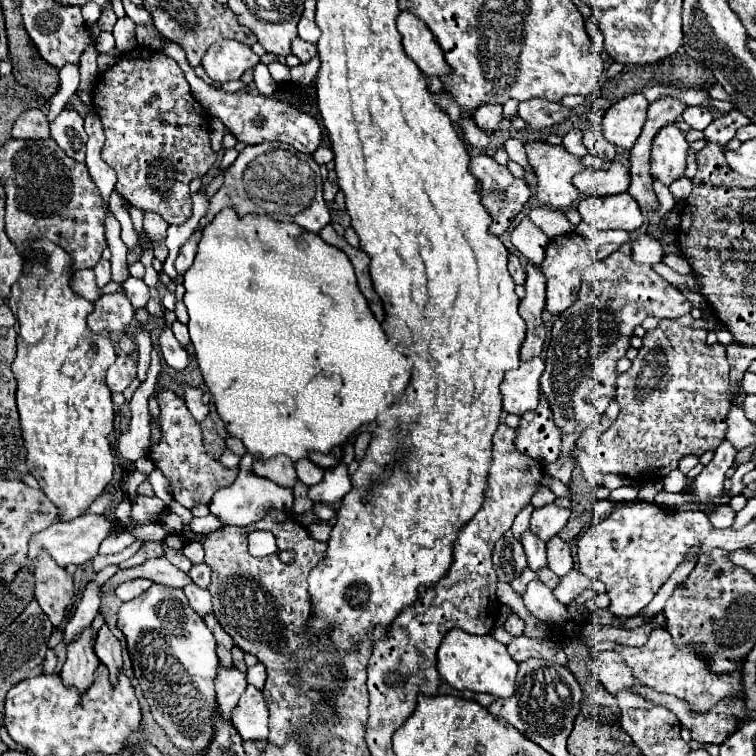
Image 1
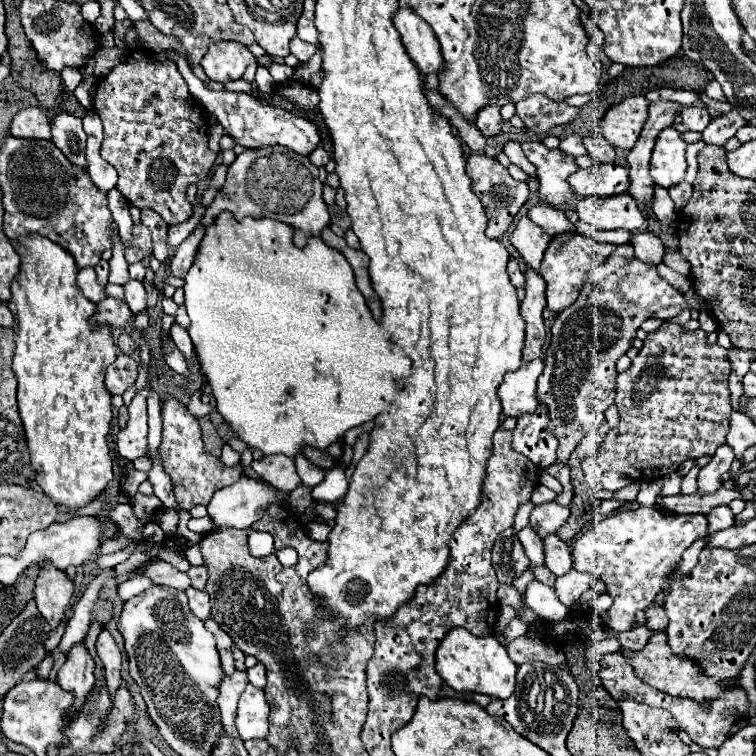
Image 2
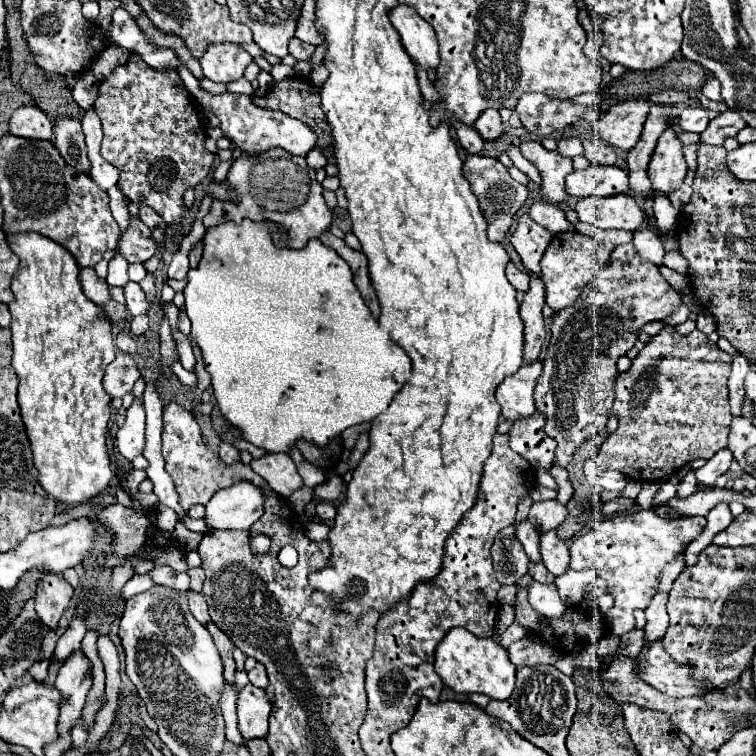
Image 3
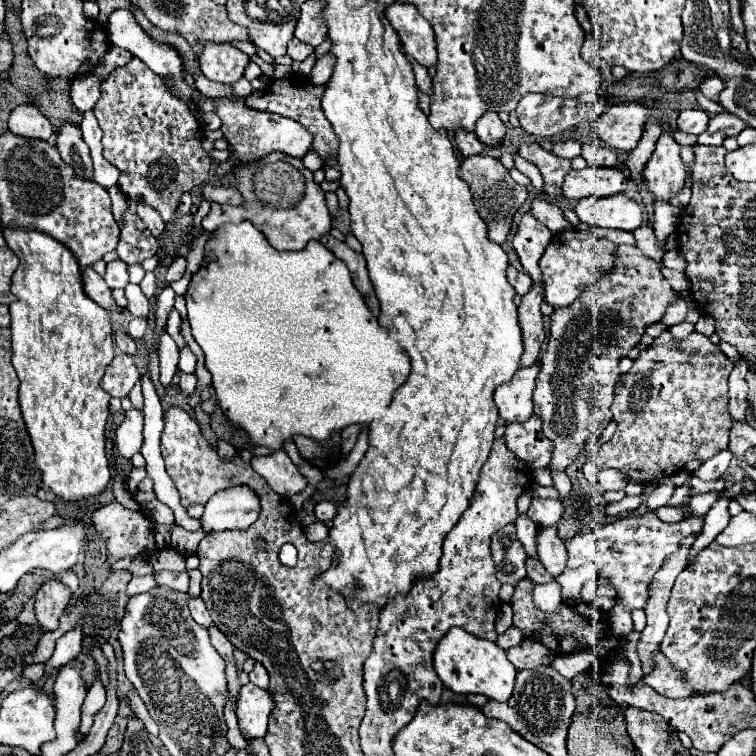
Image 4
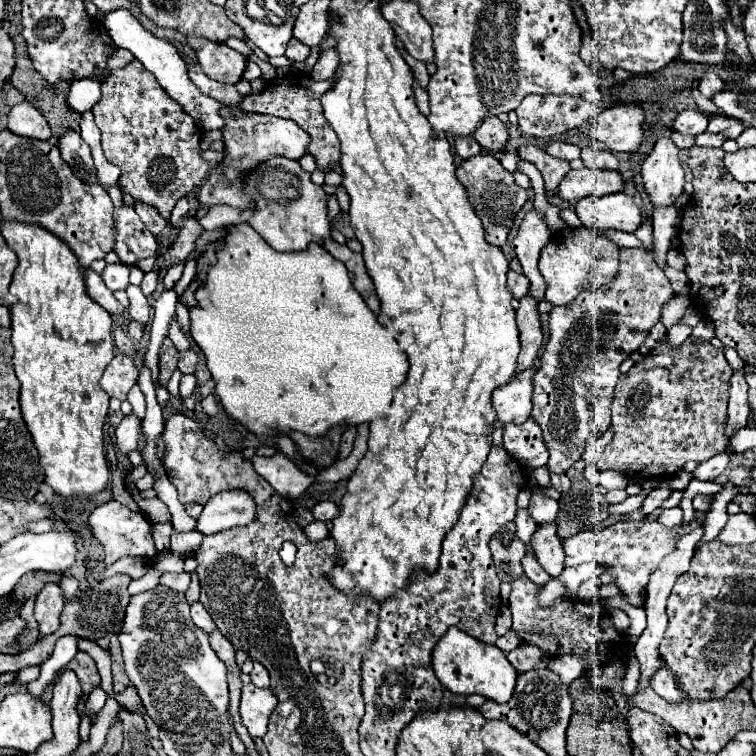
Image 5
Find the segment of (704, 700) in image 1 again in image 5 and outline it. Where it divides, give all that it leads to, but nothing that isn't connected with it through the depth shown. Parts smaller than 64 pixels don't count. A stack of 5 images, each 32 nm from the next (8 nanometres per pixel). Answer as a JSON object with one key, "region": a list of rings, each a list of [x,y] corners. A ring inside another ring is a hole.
{"region":[[[662,664],[662,668],[656,672],[656,676],[650,680],[650,688],[662,696],[666,702],[680,702],[684,698],[684,692],[676,688],[676,680],[672,680],[672,672],[668,672],[668,666]]]}

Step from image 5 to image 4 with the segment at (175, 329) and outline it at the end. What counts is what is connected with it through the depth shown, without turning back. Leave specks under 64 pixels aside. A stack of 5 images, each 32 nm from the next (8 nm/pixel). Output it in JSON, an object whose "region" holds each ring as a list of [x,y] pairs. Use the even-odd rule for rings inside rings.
{"region":[[[174,308],[170,313],[167,324],[167,331],[170,336],[175,341],[177,347],[182,349],[185,345],[187,345],[183,336],[181,335],[181,318],[179,316],[178,311]]]}

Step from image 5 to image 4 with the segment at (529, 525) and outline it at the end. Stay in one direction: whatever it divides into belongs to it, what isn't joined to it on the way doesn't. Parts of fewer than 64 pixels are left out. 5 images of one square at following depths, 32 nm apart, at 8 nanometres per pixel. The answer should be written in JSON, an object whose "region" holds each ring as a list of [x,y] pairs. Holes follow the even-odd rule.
{"region":[[[526,514],[516,518],[516,536],[524,544],[528,556],[536,558],[536,524]]]}

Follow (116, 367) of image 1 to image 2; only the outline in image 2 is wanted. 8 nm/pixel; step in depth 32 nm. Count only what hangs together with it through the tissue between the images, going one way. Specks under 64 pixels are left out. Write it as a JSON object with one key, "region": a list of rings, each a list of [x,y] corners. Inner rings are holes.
{"region":[[[120,354],[112,364],[110,364],[110,372],[106,372],[106,388],[110,394],[124,394],[138,378],[138,364],[134,362],[134,358]]]}

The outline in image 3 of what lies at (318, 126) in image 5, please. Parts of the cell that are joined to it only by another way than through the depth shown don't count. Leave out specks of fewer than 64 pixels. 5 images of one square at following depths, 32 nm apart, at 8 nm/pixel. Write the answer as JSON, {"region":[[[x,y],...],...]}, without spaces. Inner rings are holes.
{"region":[[[292,76],[282,82],[274,82],[268,92],[252,96],[252,102],[260,108],[284,112],[286,116],[310,126],[318,136],[316,148],[320,148],[322,152],[328,146],[334,146],[330,124],[326,122],[320,108],[320,88],[312,86],[310,80],[302,76]]]}

